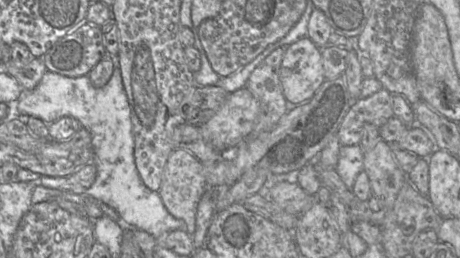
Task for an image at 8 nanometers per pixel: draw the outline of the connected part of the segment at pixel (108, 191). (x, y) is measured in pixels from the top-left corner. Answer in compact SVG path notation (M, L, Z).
M117 56L111 78L101 88L94 87L88 75L69 77L47 70L34 89L23 90L16 105L16 115L23 118L36 117L47 124L64 116L73 117L91 134L92 162L97 170L94 183L85 188L72 182L69 176L41 176L40 185L85 194L99 202L106 203L117 211L121 222L126 227L143 230L157 240L162 240L166 234L174 230L187 232L186 223L169 213L159 192L147 188L138 173L134 160L130 106L117 64Z

